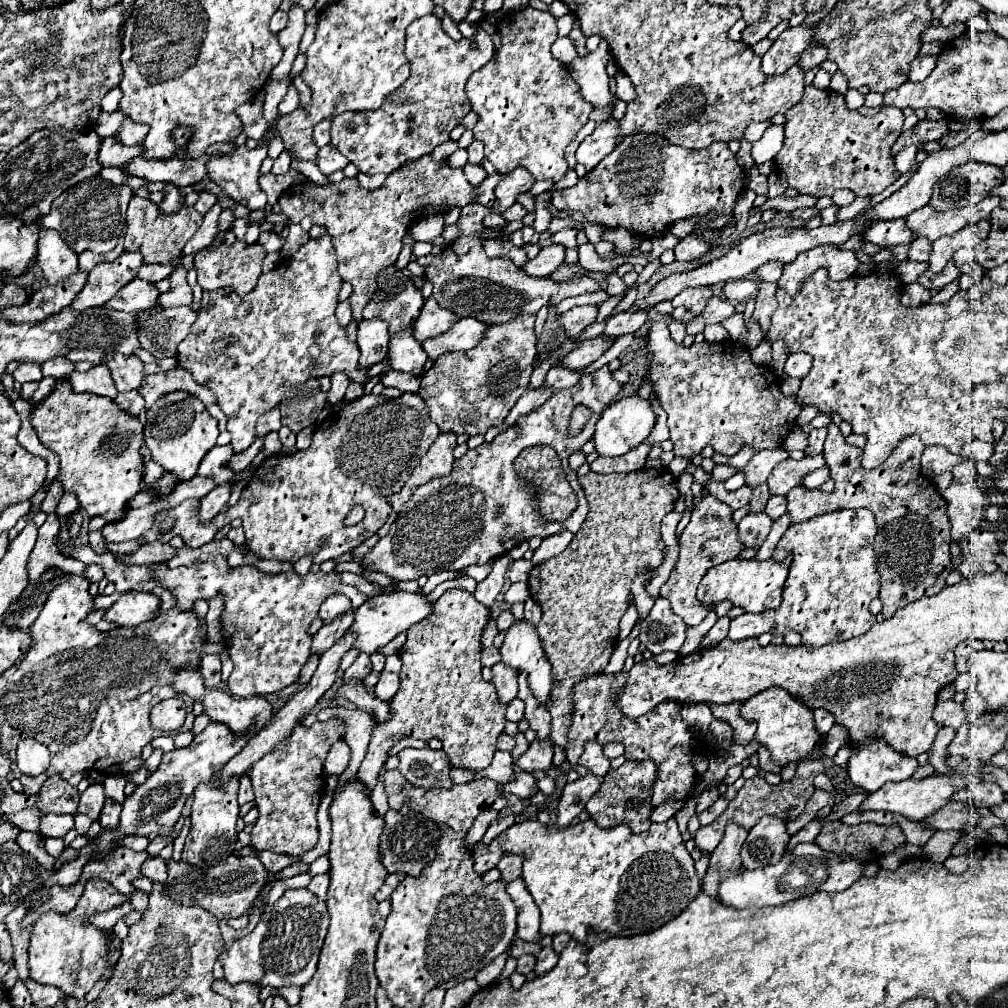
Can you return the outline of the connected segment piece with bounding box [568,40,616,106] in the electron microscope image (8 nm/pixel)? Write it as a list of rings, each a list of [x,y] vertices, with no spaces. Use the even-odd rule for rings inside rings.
[[[602,40],[596,52],[590,52],[586,56],[576,56],[568,64],[570,76],[580,86],[584,100],[592,102],[594,106],[610,106],[616,102],[616,98],[610,94],[610,88],[608,88],[610,78],[606,74],[606,64],[610,60],[612,60],[612,54],[608,50],[608,44]]]

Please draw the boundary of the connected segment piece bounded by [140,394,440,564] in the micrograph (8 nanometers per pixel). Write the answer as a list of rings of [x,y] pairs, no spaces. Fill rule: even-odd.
[[[364,394],[362,398],[358,398],[354,402],[348,402],[342,408],[336,408],[320,426],[322,428],[318,428],[314,432],[312,446],[308,450],[298,450],[292,456],[290,454],[278,454],[278,456],[266,458],[254,470],[252,478],[244,486],[240,500],[234,506],[226,506],[218,514],[218,522],[210,522],[210,524],[200,524],[198,522],[196,524],[195,519],[199,519],[200,501],[188,499],[168,513],[168,517],[176,519],[170,531],[162,533],[160,524],[164,518],[156,517],[152,530],[146,536],[142,536],[140,540],[142,542],[159,540],[162,543],[168,543],[174,536],[180,536],[181,538],[184,536],[186,546],[200,548],[200,546],[212,542],[214,534],[222,526],[230,524],[234,518],[242,518],[244,528],[248,532],[246,534],[248,548],[254,554],[258,554],[260,558],[278,558],[278,560],[286,560],[286,562],[294,564],[302,556],[314,554],[314,550],[318,548],[318,544],[322,540],[330,540],[330,556],[332,558],[338,558],[340,554],[351,553],[366,538],[374,536],[380,530],[380,526],[386,522],[386,518],[388,518],[388,514],[392,510],[388,498],[402,490],[402,486],[410,478],[412,470],[420,464],[422,456],[428,452],[432,442],[438,438],[440,430],[430,420],[428,406],[418,394],[402,394],[396,400],[384,398],[382,394],[380,396]],[[356,504],[360,504],[366,510],[366,516],[356,526],[346,526],[344,518]]]

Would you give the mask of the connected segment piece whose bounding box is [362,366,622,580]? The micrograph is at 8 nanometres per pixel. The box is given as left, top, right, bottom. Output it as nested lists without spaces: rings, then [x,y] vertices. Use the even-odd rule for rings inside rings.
[[[608,366],[584,376],[574,388],[558,390],[550,400],[546,400],[536,412],[522,416],[516,428],[500,432],[494,442],[484,442],[478,448],[468,450],[462,458],[454,462],[454,470],[448,476],[434,478],[432,482],[420,486],[410,502],[402,506],[390,532],[378,540],[374,550],[364,556],[362,566],[370,572],[382,572],[386,576],[398,576],[398,580],[418,580],[420,576],[432,576],[444,570],[462,570],[472,564],[486,564],[518,546],[532,536],[548,538],[560,530],[576,534],[588,514],[588,502],[578,482],[576,471],[568,466],[568,456],[578,452],[592,436],[596,422],[600,420],[606,406],[616,400],[620,384],[612,378]],[[584,404],[590,408],[592,416],[584,424],[578,436],[568,436],[568,424],[572,410]],[[530,446],[552,446],[562,460],[562,466],[572,488],[576,488],[578,508],[564,522],[548,522],[536,510],[534,492],[526,488],[514,470],[514,460],[524,448]],[[496,506],[504,506],[502,516],[496,516]],[[510,532],[510,540],[508,540]]]

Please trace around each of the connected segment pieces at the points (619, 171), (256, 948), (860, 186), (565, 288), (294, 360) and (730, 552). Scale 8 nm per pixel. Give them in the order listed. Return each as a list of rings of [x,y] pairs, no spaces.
[[[632,134],[632,136],[626,136],[622,138],[622,142],[616,146],[616,150],[612,154],[608,154],[594,170],[586,172],[584,178],[578,180],[576,186],[572,188],[566,188],[566,190],[554,190],[552,192],[552,204],[558,208],[558,210],[580,210],[584,214],[584,218],[592,224],[600,224],[600,226],[606,226],[606,228],[626,228],[630,230],[632,234],[638,234],[638,236],[656,236],[664,230],[670,228],[670,224],[674,224],[676,220],[684,220],[688,216],[700,216],[700,214],[710,214],[712,210],[716,210],[716,214],[732,214],[734,210],[734,202],[736,198],[740,196],[740,192],[746,188],[746,174],[744,174],[744,168],[738,166],[736,162],[736,156],[728,150],[728,144],[724,142],[714,142],[710,148],[704,148],[704,150],[686,150],[686,148],[680,148],[680,146],[674,146],[670,144],[668,140],[660,138],[658,134]]]
[[[308,888],[286,890],[278,902],[264,908],[258,926],[250,934],[246,934],[242,940],[236,940],[232,946],[224,946],[224,950],[220,954],[220,960],[224,964],[224,978],[230,984],[252,982],[258,986],[274,986],[274,988],[308,984],[316,972],[318,954],[320,954],[320,948],[326,938],[328,922],[330,922],[330,914],[328,914],[324,900],[314,896]]]
[[[808,86],[804,90],[804,98],[788,110],[788,122],[784,124],[786,128],[784,148],[774,158],[774,162],[778,170],[786,174],[788,184],[796,188],[800,194],[832,196],[836,190],[848,188],[856,196],[874,196],[900,178],[900,172],[894,166],[892,144],[902,134],[902,124],[904,124],[904,114],[900,108],[882,106],[882,110],[876,116],[866,118],[856,110],[848,110],[842,94],[834,90],[818,90],[814,86]]]
[[[482,204],[464,206],[458,218],[460,236],[454,242],[450,242],[444,248],[444,252],[432,260],[430,266],[426,266],[424,276],[432,282],[434,286],[432,296],[442,308],[462,318],[472,316],[480,322],[500,324],[500,322],[508,322],[516,318],[516,314],[522,314],[522,312],[534,314],[544,304],[558,306],[558,302],[562,302],[568,296],[578,296],[578,294],[600,290],[600,286],[588,276],[580,276],[574,282],[558,284],[550,278],[528,276],[524,270],[516,268],[510,258],[488,258],[482,250],[482,240],[484,240],[482,232],[486,230],[484,216],[490,212],[492,208],[482,206]]]
[[[326,234],[316,240],[310,238],[292,258],[276,266],[272,272],[262,274],[258,286],[246,296],[238,296],[228,288],[202,294],[198,318],[192,324],[190,334],[178,346],[178,362],[198,384],[216,394],[218,406],[228,416],[228,432],[232,434],[234,452],[244,452],[254,444],[258,418],[278,406],[286,388],[306,382],[308,378],[332,376],[334,372],[344,372],[352,382],[362,386],[368,382],[368,368],[358,368],[358,344],[348,340],[346,330],[334,316],[342,286],[336,264],[336,252]]]
[[[706,494],[694,508],[686,530],[680,536],[680,558],[668,578],[668,582],[660,588],[660,596],[670,600],[672,610],[688,624],[696,626],[708,614],[708,608],[696,598],[696,588],[706,574],[708,568],[722,564],[730,558],[736,558],[744,550],[744,544],[738,542],[738,530],[732,522],[732,508],[712,494]]]

